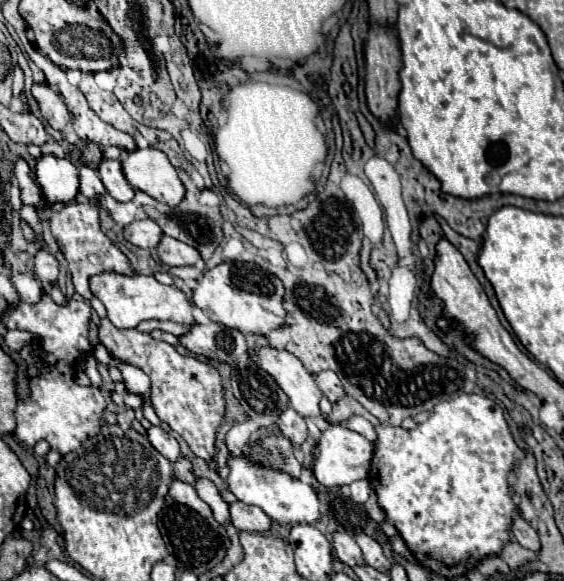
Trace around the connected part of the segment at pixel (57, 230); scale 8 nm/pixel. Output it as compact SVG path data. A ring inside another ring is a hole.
M41 196L41 202L37 206L37 216L41 220L49 222L51 234L57 240L57 244L59 244L59 248L61 248L67 264L69 264L75 290L81 296L85 296L85 286L89 286L89 278L99 274L99 272L117 272L117 274L125 274L125 276L135 274L129 258L103 234L101 224L99 224L101 222L99 220L99 208L95 204L91 204L91 202L87 202L87 204L67 202L67 204L61 204L59 210L55 210L53 204L49 204L45 200L45 196Z

